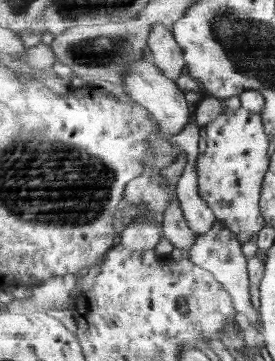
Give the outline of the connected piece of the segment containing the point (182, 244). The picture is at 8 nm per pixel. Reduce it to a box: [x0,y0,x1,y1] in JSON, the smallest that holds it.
[161,194,197,256]

